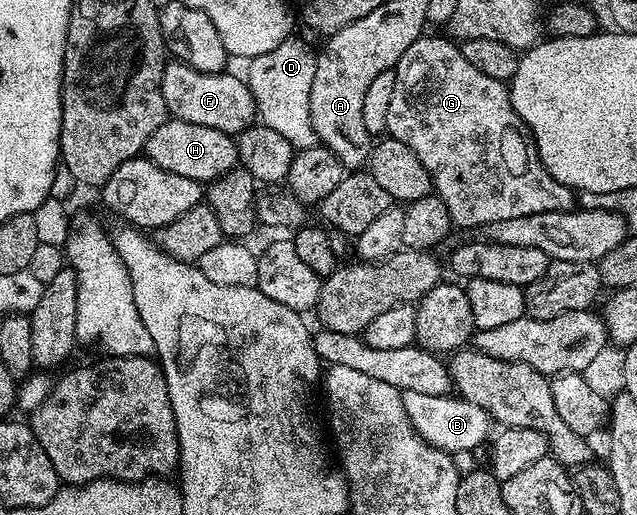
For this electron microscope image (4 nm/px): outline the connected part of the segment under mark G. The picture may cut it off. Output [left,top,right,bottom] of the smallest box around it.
[386,34,575,229]

